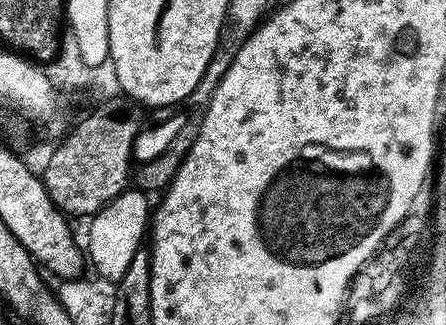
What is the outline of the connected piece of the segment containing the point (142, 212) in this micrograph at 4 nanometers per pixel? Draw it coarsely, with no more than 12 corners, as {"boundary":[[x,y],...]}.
{"boundary":[[128,188],[90,219],[85,250],[118,283],[140,251],[150,197]]}

